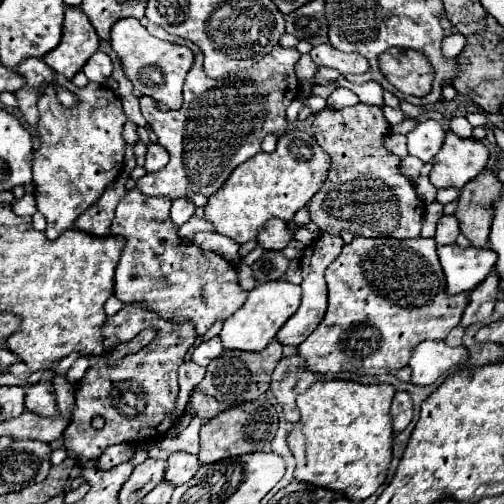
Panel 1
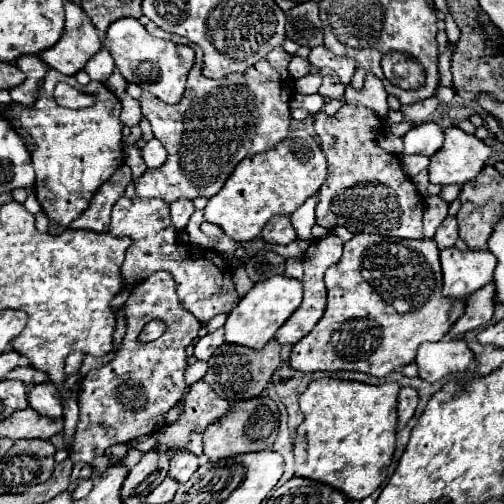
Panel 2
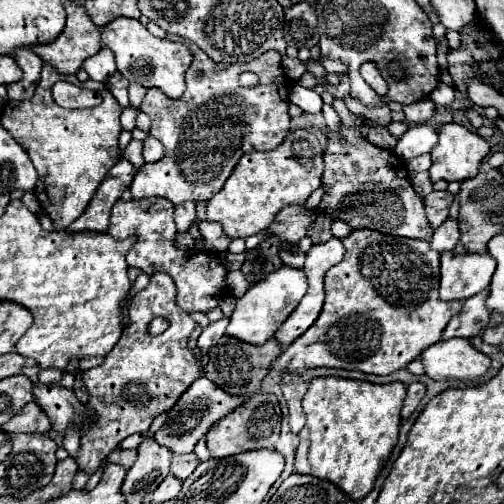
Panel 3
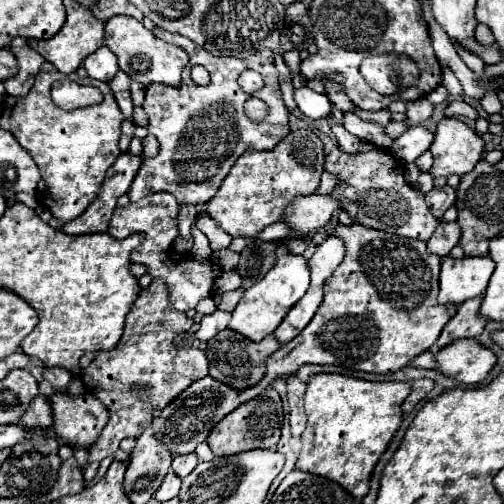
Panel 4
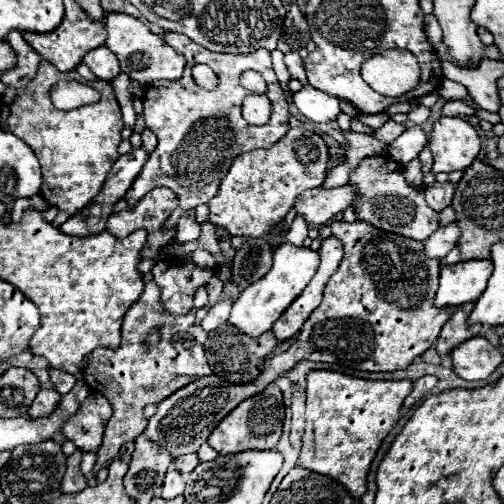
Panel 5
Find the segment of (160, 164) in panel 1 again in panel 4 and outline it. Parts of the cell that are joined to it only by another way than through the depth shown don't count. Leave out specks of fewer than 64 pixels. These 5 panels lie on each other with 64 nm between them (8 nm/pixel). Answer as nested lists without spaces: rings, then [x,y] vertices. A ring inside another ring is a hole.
[[[148,134],[148,136],[144,138],[144,152],[142,152],[144,158],[154,158],[158,152],[160,152],[160,144],[158,144],[156,136]]]

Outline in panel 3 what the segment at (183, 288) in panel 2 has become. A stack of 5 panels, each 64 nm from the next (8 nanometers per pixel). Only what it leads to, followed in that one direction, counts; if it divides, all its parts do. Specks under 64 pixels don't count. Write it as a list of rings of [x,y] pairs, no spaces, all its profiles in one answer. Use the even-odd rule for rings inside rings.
[[[142,198],[142,200],[118,200],[110,214],[110,236],[128,238],[134,236],[136,244],[128,250],[126,262],[132,268],[140,268],[146,274],[168,272],[174,278],[178,304],[186,312],[202,312],[206,314],[212,308],[218,308],[220,298],[228,294],[226,290],[226,266],[220,262],[216,254],[198,252],[198,250],[180,250],[176,248],[176,226],[172,220],[174,204],[160,198]]]

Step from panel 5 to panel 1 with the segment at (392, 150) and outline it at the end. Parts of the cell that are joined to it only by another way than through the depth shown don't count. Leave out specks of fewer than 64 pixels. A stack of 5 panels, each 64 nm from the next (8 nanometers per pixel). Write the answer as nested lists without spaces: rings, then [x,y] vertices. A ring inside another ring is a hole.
[[[436,120],[420,122],[410,134],[408,134],[408,152],[422,162],[430,162],[438,150],[444,144],[444,128]]]

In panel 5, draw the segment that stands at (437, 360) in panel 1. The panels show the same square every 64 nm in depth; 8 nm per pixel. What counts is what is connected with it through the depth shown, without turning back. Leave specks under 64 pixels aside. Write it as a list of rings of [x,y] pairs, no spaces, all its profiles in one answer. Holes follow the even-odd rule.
[[[482,336],[458,344],[450,352],[452,368],[462,380],[486,380],[500,364],[502,354]]]

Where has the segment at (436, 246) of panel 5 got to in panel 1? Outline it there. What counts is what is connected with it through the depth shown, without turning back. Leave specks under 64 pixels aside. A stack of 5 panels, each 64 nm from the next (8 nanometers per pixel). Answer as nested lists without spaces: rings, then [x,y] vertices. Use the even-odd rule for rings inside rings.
[[[442,216],[438,220],[438,230],[436,230],[434,240],[438,244],[454,244],[458,234],[460,234],[460,228],[458,228],[456,216]]]

